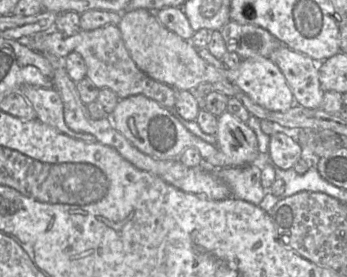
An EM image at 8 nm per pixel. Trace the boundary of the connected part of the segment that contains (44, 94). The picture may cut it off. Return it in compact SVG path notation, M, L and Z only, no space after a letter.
M25 86L22 94L33 107L37 119L59 132L85 142L97 142L96 138L88 133L74 132L68 128L64 121L63 101L59 92L53 88L42 88L36 86Z

